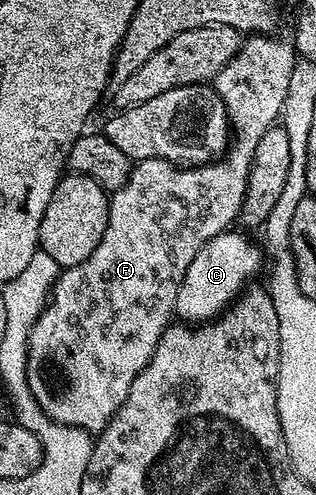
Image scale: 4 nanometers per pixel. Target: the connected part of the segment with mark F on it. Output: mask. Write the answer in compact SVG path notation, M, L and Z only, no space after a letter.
M272 34L249 35L241 43L240 51L237 52L236 57L214 77L214 87L222 98L224 109L227 110L231 127L234 129L234 139L231 141L226 155L210 164L188 167L169 164L167 160L139 161L133 167L126 186L111 193L108 202L108 225L102 234L102 242L98 242L94 254L90 254L90 258L86 258L86 262L61 271L60 279L52 288L52 295L44 313L36 320L36 325L33 326L32 334L28 339L28 371L26 376L28 389L34 393L40 402L40 411L44 412L53 424L65 424L68 428L82 428L89 434L103 432L104 427L112 420L112 415L126 402L134 378L138 378L140 371L150 363L152 356L156 353L156 347L160 345L162 334L173 319L176 295L180 289L180 283L184 280L186 270L190 270L190 262L194 262L198 250L202 250L204 244L210 243L220 232L229 231L230 226L237 223L240 207L244 204L244 195L248 189L248 175L252 169L252 159L258 150L262 134L266 134L266 130L273 127L281 119L284 111L284 99L290 86L290 74L298 59L297 53L289 41L287 44L286 41L275 40L274 37L275 35Z

